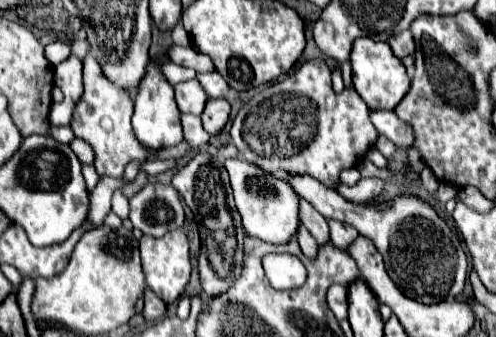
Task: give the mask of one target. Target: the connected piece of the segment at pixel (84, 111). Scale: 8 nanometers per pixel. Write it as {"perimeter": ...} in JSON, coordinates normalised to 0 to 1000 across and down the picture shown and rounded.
{"perimeter":[[[177,157],[169,175],[169,282],[157,300],[141,377],[149,389],[149,407],[169,412],[181,424],[190,448],[190,496],[202,525],[246,525],[254,490],[262,478],[294,478],[298,448],[286,442],[278,424],[262,353],[266,353],[266,323],[270,306],[254,294],[254,270],[238,270],[210,223],[206,205],[198,199],[198,181]]]}

